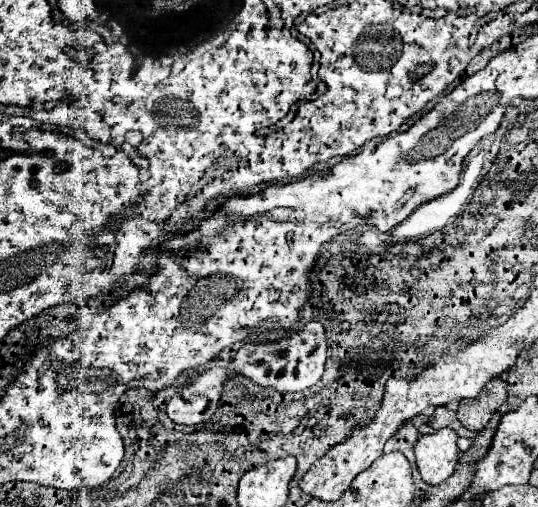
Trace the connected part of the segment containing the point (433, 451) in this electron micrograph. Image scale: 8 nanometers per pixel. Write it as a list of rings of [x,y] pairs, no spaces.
[[[451,428],[419,436],[415,444],[415,458],[421,478],[427,484],[439,486],[455,472],[455,466],[461,456],[461,450],[457,448],[457,438],[459,436]]]

